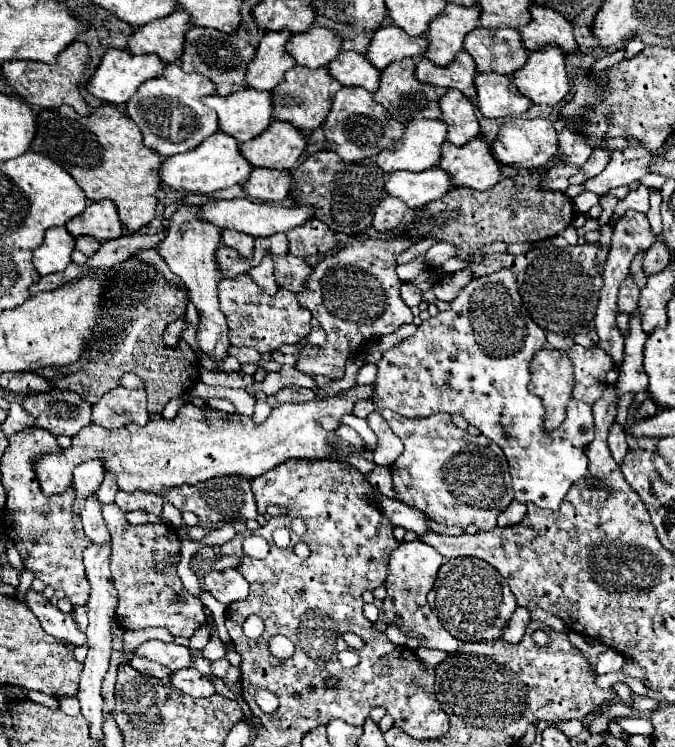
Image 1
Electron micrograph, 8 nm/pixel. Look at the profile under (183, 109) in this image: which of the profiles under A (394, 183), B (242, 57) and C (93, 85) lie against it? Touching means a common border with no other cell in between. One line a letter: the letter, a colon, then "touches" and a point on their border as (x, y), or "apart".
A: apart
B: touches (200, 74)
C: touches (144, 82)

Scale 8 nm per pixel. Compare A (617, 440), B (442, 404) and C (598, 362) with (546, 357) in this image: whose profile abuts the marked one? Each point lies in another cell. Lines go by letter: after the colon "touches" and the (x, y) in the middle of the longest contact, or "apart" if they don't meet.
A: apart
B: touches (541, 399)
C: touches (572, 373)

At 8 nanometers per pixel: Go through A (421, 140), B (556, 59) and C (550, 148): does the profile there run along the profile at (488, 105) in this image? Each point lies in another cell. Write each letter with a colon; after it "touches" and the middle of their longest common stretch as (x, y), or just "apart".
A: apart
B: touches (519, 90)
C: touches (511, 116)

